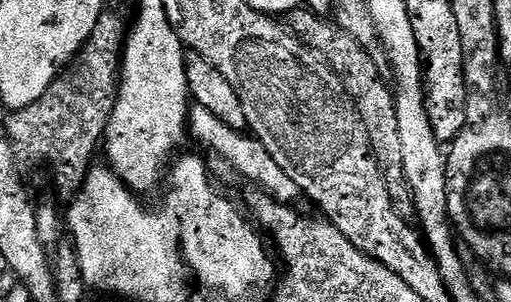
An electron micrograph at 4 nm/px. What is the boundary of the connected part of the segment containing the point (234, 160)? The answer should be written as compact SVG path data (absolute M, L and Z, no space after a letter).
M197 104L191 108L188 131L200 144L219 153L238 172L243 173L246 177L251 177L256 181L254 183L257 186L277 197L279 201L283 203L297 202L300 191L296 187L296 183L292 183L292 179L288 179L288 171L284 171L284 167L280 167L280 163L276 163L276 159L270 154L268 147L264 147L264 143L257 137L241 129L233 129L228 123L224 123L224 119L216 119L216 115L212 115L212 111L208 111L208 107L200 107Z

